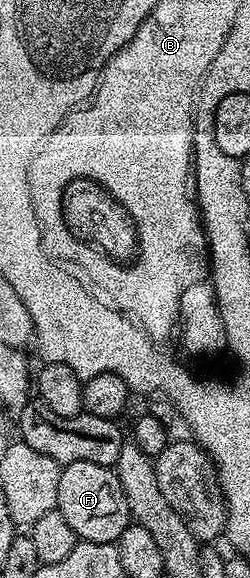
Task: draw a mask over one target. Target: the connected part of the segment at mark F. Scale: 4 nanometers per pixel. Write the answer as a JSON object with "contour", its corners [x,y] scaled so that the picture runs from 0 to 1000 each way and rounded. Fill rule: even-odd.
{"contour":[[[364,798],[284,799],[240,813],[228,881],[244,894],[276,901],[304,931],[380,941],[472,938],[484,922],[528,900],[512,863],[456,813]]]}

